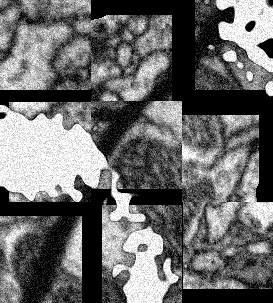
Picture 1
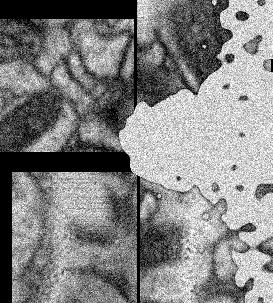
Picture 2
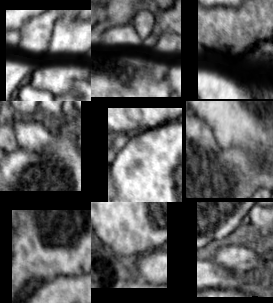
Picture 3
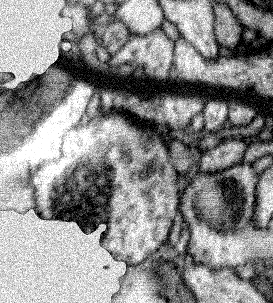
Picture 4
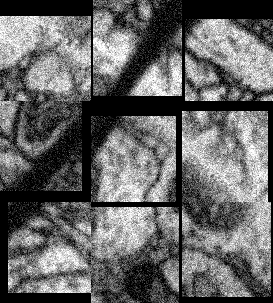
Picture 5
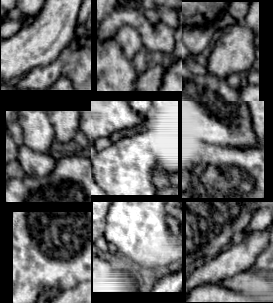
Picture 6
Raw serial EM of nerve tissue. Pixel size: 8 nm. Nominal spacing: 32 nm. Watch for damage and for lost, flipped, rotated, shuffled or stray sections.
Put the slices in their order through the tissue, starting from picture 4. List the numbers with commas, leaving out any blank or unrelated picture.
4, 2, 3, 1, 5, 6

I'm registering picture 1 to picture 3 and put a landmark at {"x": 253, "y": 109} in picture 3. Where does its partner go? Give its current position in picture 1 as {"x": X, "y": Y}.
{"x": 197, "y": 146}

